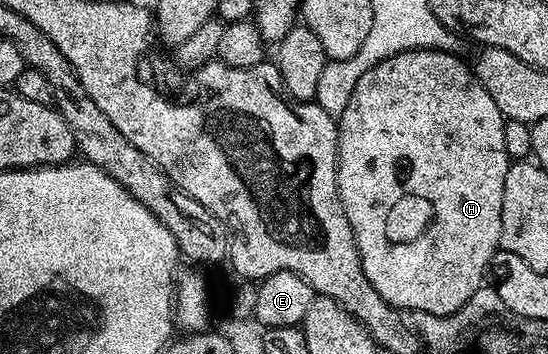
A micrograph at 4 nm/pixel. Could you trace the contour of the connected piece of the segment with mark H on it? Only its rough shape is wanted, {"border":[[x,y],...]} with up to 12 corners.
{"border":[[452,52],[368,70],[338,198],[393,308],[499,251],[502,111]]}

